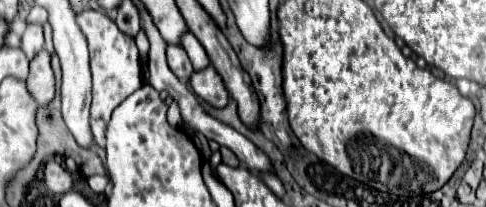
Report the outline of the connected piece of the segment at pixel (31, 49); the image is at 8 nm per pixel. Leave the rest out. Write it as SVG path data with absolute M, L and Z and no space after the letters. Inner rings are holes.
M27 24L21 48L29 60L43 48L43 26L41 24Z

